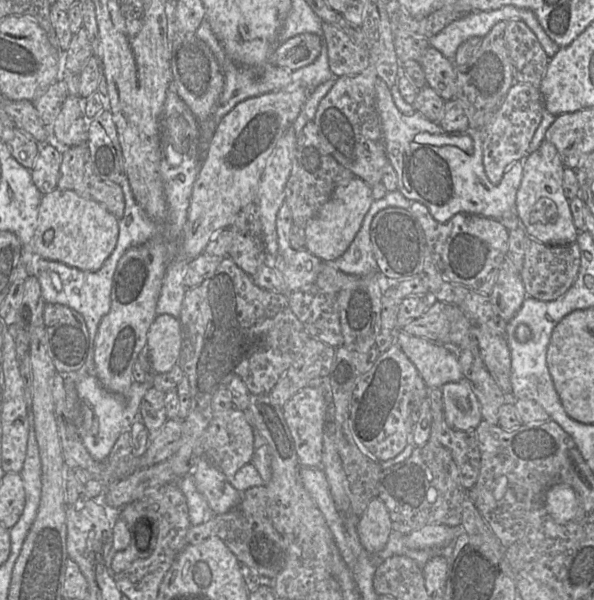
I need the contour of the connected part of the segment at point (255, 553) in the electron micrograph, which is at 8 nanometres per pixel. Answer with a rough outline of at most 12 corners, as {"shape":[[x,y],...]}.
{"shape":[[266,485],[191,525],[187,543],[219,537],[263,580],[284,567],[285,544],[267,514]]}

